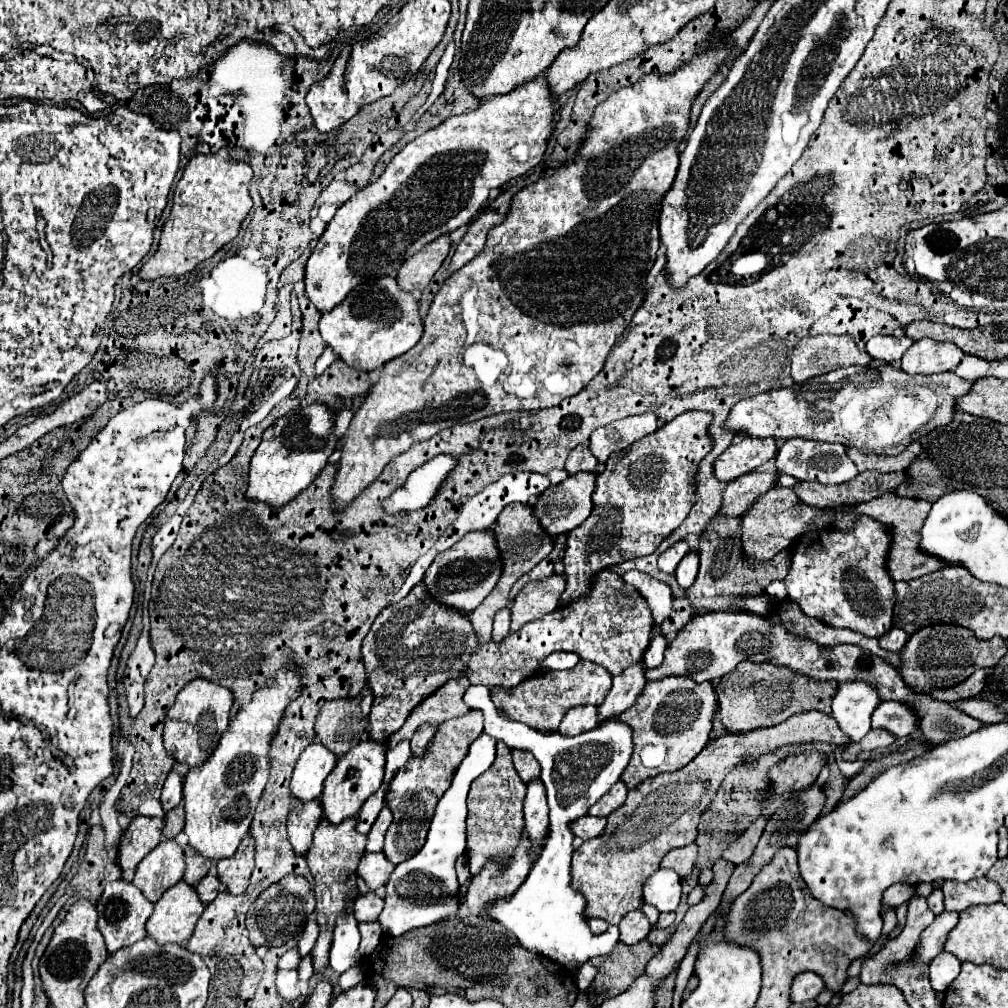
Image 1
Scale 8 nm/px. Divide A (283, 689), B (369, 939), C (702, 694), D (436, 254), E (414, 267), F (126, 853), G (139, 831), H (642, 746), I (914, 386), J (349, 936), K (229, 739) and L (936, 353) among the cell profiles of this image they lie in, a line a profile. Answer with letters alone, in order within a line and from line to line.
A K
B
C H
D E
F G
I
J
L

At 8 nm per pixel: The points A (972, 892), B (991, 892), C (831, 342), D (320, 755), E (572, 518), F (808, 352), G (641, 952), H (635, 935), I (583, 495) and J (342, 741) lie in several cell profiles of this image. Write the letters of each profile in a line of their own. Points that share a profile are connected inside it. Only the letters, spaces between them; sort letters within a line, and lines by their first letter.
A B
C F
D
E I
G
H
J

